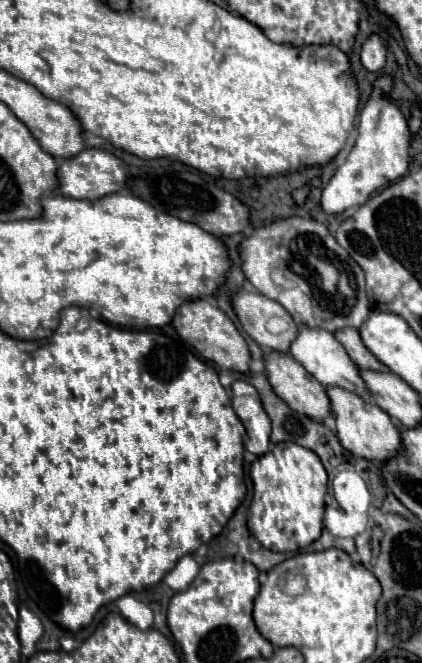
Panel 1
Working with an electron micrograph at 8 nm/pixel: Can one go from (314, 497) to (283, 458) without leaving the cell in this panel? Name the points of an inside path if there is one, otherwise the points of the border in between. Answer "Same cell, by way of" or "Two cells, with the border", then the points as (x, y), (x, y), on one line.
Same cell, by way of (300, 475)

